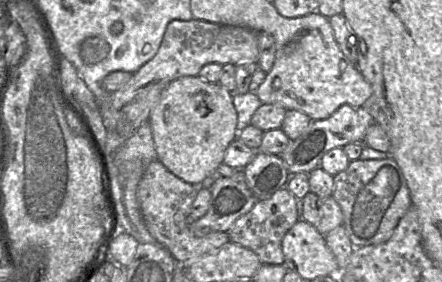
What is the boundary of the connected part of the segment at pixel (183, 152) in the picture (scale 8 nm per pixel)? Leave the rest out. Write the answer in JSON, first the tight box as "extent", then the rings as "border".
{"extent":[149,76,237,186],"border":[[[185,76],[170,82],[149,115],[157,160],[167,170],[186,183],[200,186],[222,163],[229,144],[237,138],[237,112],[233,94],[219,83],[210,83],[199,76]]]}

